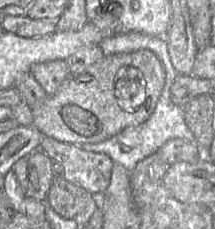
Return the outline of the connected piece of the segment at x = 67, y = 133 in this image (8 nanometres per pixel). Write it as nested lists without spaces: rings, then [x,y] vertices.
[[[142,49],[135,52],[129,53],[118,53],[112,55],[104,55],[99,61],[88,66],[82,71],[76,73],[70,73],[70,75],[63,81],[55,93],[52,95],[47,95],[46,99],[42,102],[39,107],[33,107],[33,126],[36,127],[44,136],[51,137],[61,142],[71,143],[71,144],[82,144],[82,143],[99,143],[106,140],[122,130],[137,126],[144,123],[153,113],[158,98],[162,92],[165,83],[165,70],[161,60],[148,49]]]

